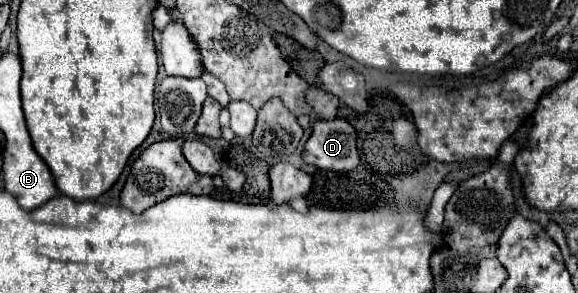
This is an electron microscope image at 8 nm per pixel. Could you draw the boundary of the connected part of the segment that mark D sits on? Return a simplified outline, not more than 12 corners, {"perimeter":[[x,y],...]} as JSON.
{"perimeter":[[317,120],[303,162],[319,170],[359,166],[353,126]]}

